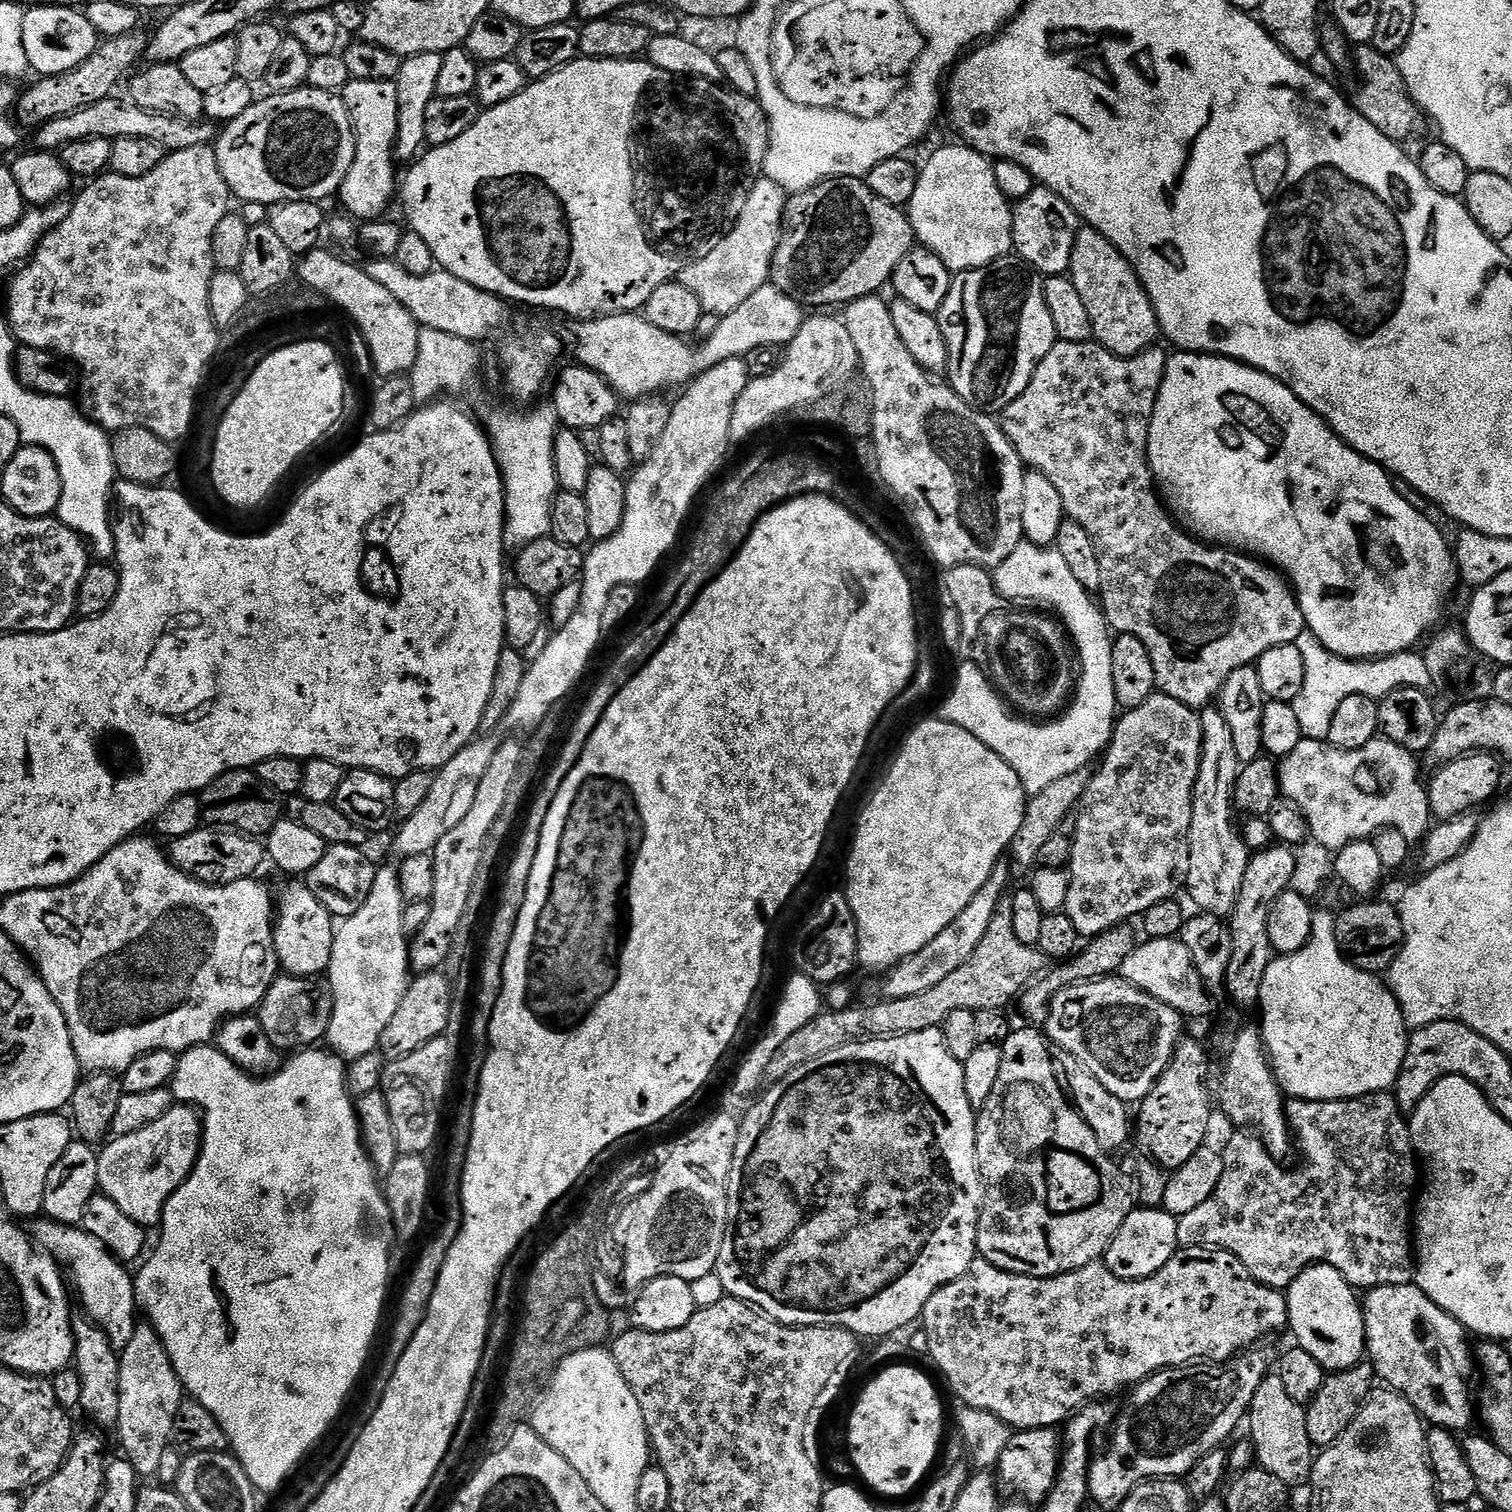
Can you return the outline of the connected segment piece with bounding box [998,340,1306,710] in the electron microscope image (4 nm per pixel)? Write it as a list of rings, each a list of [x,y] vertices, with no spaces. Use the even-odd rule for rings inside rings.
[[[1060,340],[1050,350],[1050,354],[1046,354],[1046,358],[1042,358],[1042,362],[1034,370],[1034,374],[1030,378],[1030,386],[1026,386],[1026,390],[1022,390],[1022,394],[1018,394],[1018,398],[1014,398],[1014,402],[1010,402],[1010,406],[1006,406],[1004,411],[999,413],[998,423],[1025,465],[1031,471],[1041,472],[1050,482],[1054,482],[1054,490],[1058,490],[1058,494],[1062,494],[1065,517],[1078,526],[1082,526],[1082,530],[1086,530],[1086,534],[1090,534],[1090,538],[1098,550],[1098,570],[1100,571],[1098,600],[1102,605],[1104,619],[1108,621],[1109,629],[1121,636],[1133,636],[1138,638],[1138,642],[1142,642],[1142,646],[1150,654],[1150,662],[1154,664],[1157,689],[1163,695],[1178,698],[1178,702],[1182,702],[1186,706],[1203,710],[1219,697],[1226,678],[1230,678],[1230,674],[1234,674],[1234,670],[1255,665],[1260,656],[1266,654],[1266,650],[1274,650],[1274,646],[1295,644],[1298,637],[1305,632],[1306,625],[1300,604],[1296,601],[1295,591],[1277,569],[1247,554],[1219,546],[1209,546],[1207,543],[1201,542],[1173,519],[1165,501],[1158,495],[1156,481],[1153,480],[1152,471],[1148,465],[1148,435],[1168,358],[1169,353],[1163,352],[1160,346],[1148,348],[1136,356],[1116,356],[1095,342]]]

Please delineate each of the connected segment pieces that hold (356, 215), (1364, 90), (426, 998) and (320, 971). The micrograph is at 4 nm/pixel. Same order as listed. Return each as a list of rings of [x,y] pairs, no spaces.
[[[349,80],[343,93],[344,105],[350,114],[356,149],[354,162],[340,183],[338,201],[353,221],[379,220],[398,196],[398,172],[396,176],[396,134],[398,132],[398,90],[393,81],[362,82]]]
[[[1360,46],[1356,52],[1356,72],[1360,75],[1360,85],[1356,88],[1355,111],[1378,130],[1386,138],[1397,142],[1405,142],[1416,132],[1416,116],[1418,112],[1410,103],[1410,97],[1405,92],[1400,81],[1400,73],[1395,63],[1371,46]]]
[[[440,970],[417,975],[409,983],[394,1018],[390,1018],[386,1030],[382,1030],[379,1051],[385,1057],[388,1055],[389,1061],[406,1058],[406,1054],[414,1054],[414,1050],[426,1046],[426,1042],[445,1035],[449,1031],[448,1019],[452,1016],[452,988]]]
[[[292,882],[289,888],[278,892],[278,911],[272,925],[272,941],[276,947],[276,958],[279,967],[289,976],[320,978],[327,973],[330,966],[330,954],[334,950],[336,928],[334,918],[314,898],[307,883]]]

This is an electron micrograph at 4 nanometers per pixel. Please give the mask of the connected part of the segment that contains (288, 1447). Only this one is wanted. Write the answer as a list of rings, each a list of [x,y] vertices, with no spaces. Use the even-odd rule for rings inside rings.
[[[215,1046],[189,1048],[177,1059],[170,1085],[173,1101],[196,1110],[204,1108],[200,1155],[188,1179],[164,1204],[164,1218],[158,1225],[160,1245],[153,1250],[152,1257],[150,1252],[139,1265],[140,1273],[137,1271],[134,1276],[139,1311],[148,1312],[147,1323],[163,1342],[185,1393],[214,1414],[218,1426],[222,1426],[228,1436],[231,1451],[260,1494],[276,1492],[283,1486],[284,1479],[295,1470],[296,1463],[323,1438],[324,1431],[339,1414],[344,1399],[351,1394],[368,1360],[368,1351],[372,1348],[372,1339],[384,1312],[384,1299],[388,1296],[388,1255],[394,1241],[388,1200],[384,1197],[377,1169],[368,1161],[364,1141],[360,1138],[354,1100],[345,1088],[345,1061],[331,1051],[320,1050],[313,1046],[297,1051],[289,1055],[275,1072],[263,1078],[244,1072]]]

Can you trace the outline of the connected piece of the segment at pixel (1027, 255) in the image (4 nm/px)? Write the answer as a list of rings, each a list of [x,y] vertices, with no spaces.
[[[1033,187],[1026,198],[1015,201],[1012,209],[1012,246],[1015,255],[1041,277],[1063,276],[1068,272],[1076,233],[1081,227],[1080,217],[1062,197],[1049,188]]]

